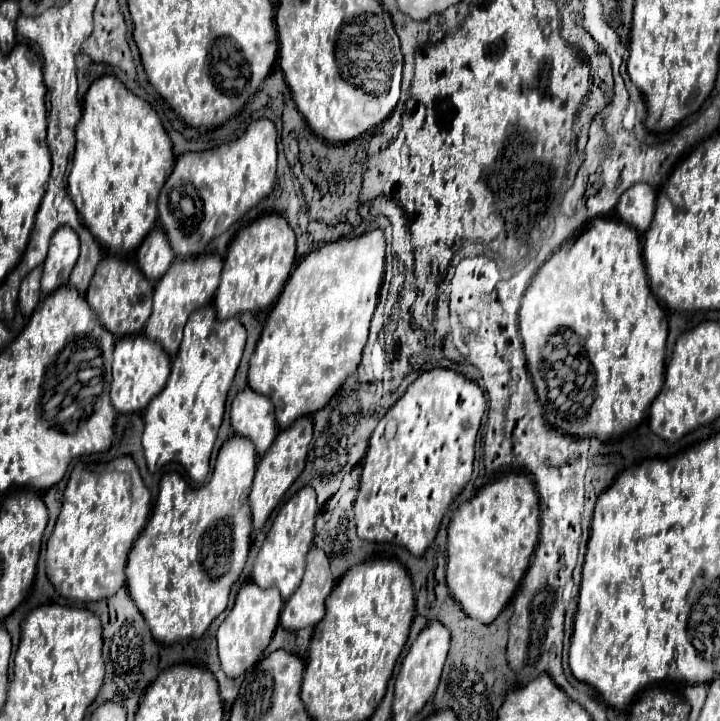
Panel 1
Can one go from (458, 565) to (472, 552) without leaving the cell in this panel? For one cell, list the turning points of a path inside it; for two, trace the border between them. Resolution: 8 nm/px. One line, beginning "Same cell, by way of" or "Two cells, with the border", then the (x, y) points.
Same cell, by way of (466, 560)

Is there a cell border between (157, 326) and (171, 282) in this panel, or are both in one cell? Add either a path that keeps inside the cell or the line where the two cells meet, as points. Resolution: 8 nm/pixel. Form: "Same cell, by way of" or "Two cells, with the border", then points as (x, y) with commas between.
Same cell, by way of (156, 324), (158, 304)

